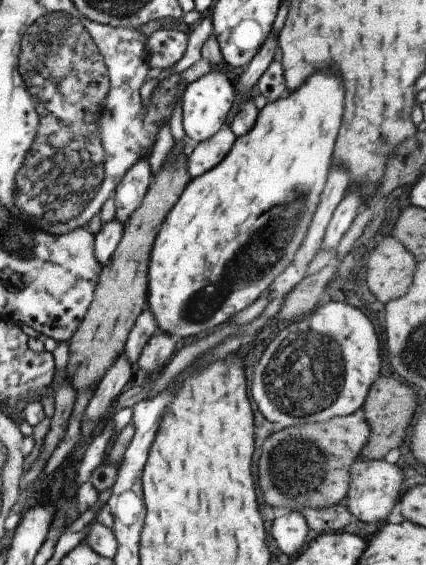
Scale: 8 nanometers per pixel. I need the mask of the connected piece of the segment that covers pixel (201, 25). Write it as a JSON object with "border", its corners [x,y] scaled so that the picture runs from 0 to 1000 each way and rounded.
{"border":[[[498,28],[467,35],[455,51],[441,57],[439,62],[439,88],[434,88],[434,99],[406,115],[406,122],[394,126],[390,135],[406,135],[420,131],[437,120],[446,119],[460,108],[472,103],[472,85],[484,71],[500,58],[500,35]]]}

